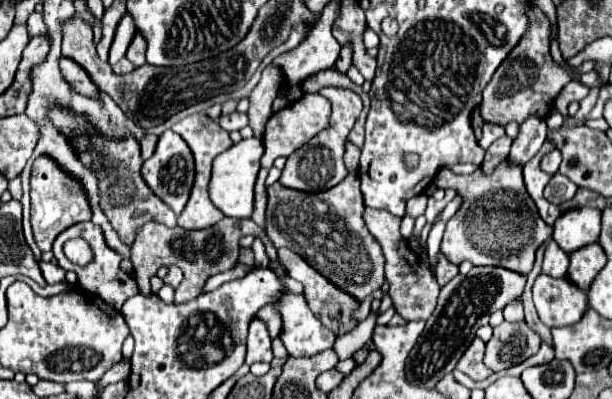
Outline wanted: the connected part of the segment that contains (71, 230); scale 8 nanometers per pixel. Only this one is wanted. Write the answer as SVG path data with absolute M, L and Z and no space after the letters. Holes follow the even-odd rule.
M82 221L82 223L70 225L68 229L64 229L64 231L54 239L52 253L54 253L54 257L56 257L56 261L58 261L58 265L60 265L62 269L78 273L78 281L80 281L82 287L86 287L88 293L102 297L102 299L104 299L108 305L112 305L114 309L120 309L128 297L132 297L132 295L138 293L138 287L136 287L134 277L132 277L130 273L124 273L124 271L120 269L120 255L114 253L112 249L108 249L108 245L104 243L104 237L102 237L102 229L100 229L98 225L94 225L92 221ZM74 237L82 237L82 239L90 245L90 249L92 249L92 253L94 253L94 259L92 259L86 267L80 267L80 265L76 265L76 263L70 263L70 261L66 259L64 251L62 251L64 243L66 243L68 239L74 239Z

